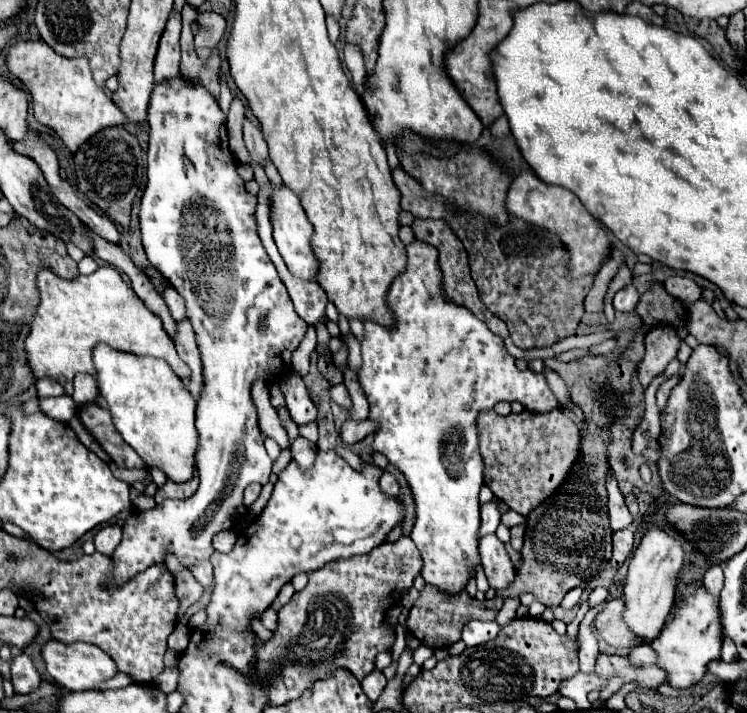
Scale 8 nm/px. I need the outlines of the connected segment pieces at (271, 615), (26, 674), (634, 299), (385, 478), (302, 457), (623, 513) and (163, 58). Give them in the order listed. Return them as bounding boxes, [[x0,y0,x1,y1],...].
[[261,599,282,632],[11,654,41,694],[613,284,639,312],[381,472,401,496],[291,436,315,468],[607,472,631,532],[155,12,181,82]]

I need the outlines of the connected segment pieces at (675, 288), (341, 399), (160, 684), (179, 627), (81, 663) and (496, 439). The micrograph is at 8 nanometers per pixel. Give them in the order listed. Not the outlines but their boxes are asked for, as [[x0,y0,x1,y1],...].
[[663,276,701,304],[331,384,351,410],[155,668,177,694],[167,623,190,653],[41,640,117,690],[477,408,579,516]]

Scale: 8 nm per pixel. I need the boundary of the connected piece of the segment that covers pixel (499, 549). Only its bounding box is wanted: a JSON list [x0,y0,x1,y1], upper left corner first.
[479,534,515,590]

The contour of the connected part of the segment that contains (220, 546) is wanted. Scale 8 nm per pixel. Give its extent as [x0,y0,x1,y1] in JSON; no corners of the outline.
[213,530,237,552]

